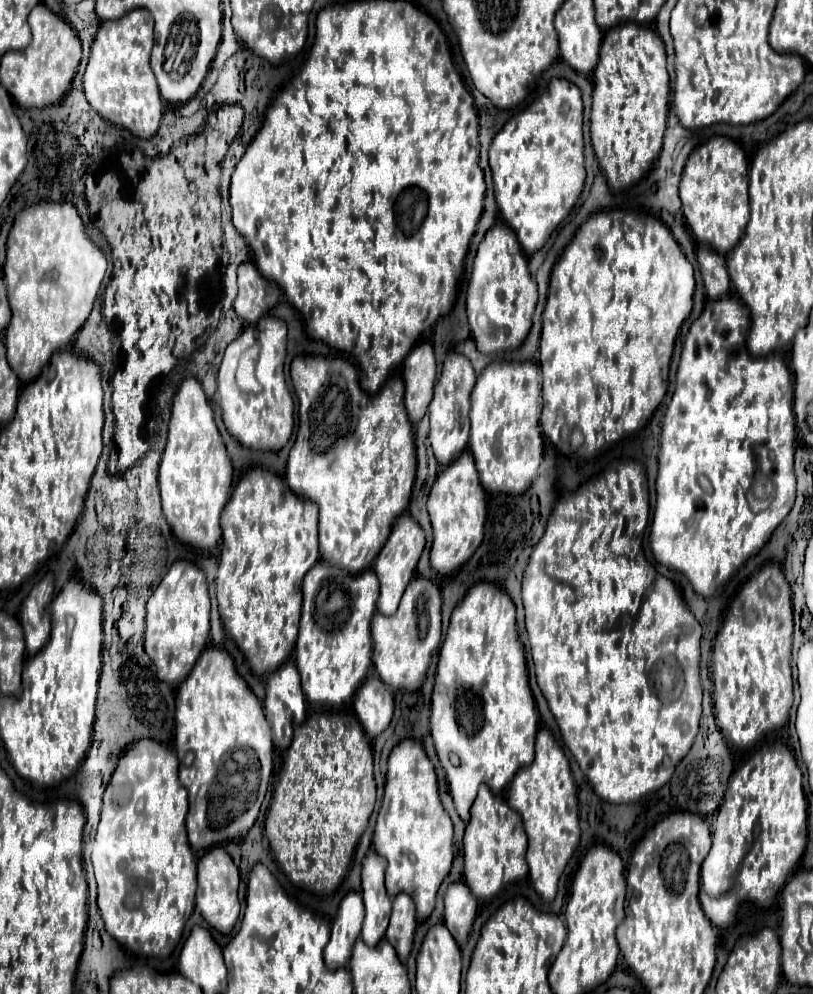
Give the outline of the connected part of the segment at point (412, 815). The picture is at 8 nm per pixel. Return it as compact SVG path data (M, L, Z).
M403 740L389 756L385 794L371 846L375 854L387 860L387 894L395 898L407 892L413 898L417 920L425 922L435 908L437 890L453 864L453 826L437 794L435 768L417 740Z

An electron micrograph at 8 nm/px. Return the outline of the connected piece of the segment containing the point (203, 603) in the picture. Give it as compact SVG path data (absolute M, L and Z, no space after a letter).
M177 560L147 602L145 652L153 660L161 682L177 686L189 676L201 652L209 646L209 614L211 600L203 572L191 562Z

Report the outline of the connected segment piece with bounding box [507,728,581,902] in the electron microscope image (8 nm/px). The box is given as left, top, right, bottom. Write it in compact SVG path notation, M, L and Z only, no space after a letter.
M541 728L537 734L535 760L527 768L521 768L513 778L507 790L507 804L515 812L519 812L525 832L529 836L529 848L527 848L529 878L539 896L545 902L553 902L557 894L557 882L579 844L581 828L579 828L577 788L569 760L547 728Z

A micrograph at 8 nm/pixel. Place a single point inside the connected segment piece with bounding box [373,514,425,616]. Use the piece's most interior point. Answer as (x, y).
(395, 567)

